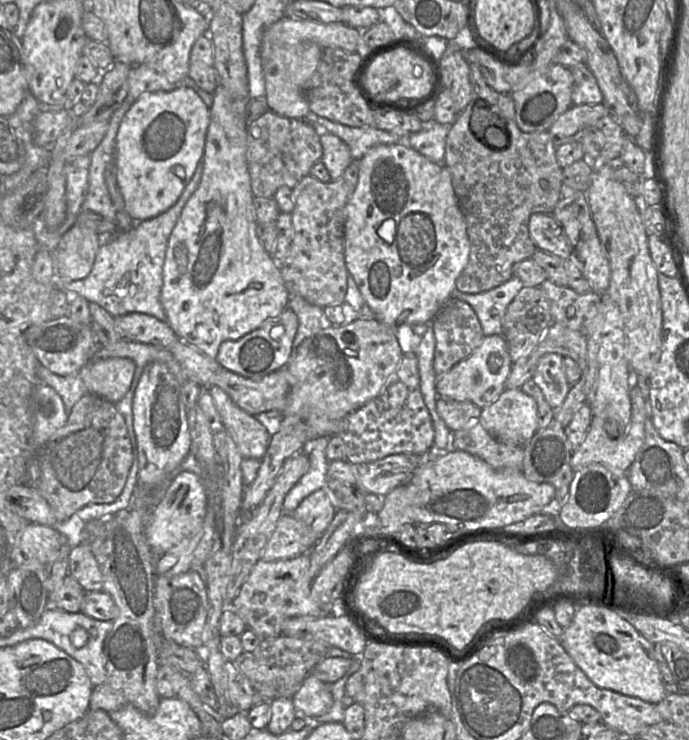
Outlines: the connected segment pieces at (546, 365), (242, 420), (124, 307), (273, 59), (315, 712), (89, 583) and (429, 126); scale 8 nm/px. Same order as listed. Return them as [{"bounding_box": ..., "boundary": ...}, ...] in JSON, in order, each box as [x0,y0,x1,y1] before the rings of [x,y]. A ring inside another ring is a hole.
[{"bounding_box":[532,353,571,410],"boundary":[[[557,353],[545,354],[540,359],[532,380],[553,410],[561,407],[571,388],[564,372],[564,357]]]},{"bounding_box":[203,386,271,460],"boundary":[[[212,386],[203,389],[212,396],[223,424],[242,457],[262,460],[271,435],[257,416],[250,415],[239,408],[220,387]]]},{"bounding_box":[55,162,203,322],"boundary":[[[200,162],[188,185],[185,187],[178,201],[165,212],[156,217],[136,221],[133,227],[125,232],[117,232],[107,243],[100,245],[93,268],[90,274],[81,280],[69,281],[62,279],[57,273],[55,275],[55,287],[68,293],[77,293],[89,303],[96,303],[108,311],[113,317],[137,312],[148,314],[161,321],[166,322],[166,314],[160,302],[160,293],[163,286],[163,264],[165,260],[168,240],[181,211],[189,197],[196,190],[202,174],[203,164]]]},{"bounding_box":[261,17,362,119],"boundary":[[[283,17],[266,29],[262,38],[261,61],[265,79],[265,99],[270,111],[293,119],[304,119],[311,111],[305,96],[305,84],[316,71],[322,53],[327,48],[341,48],[356,52],[361,43],[362,31],[345,23],[318,23],[313,21]]]},{"bounding_box":[292,673,333,718],"boundary":[[[309,673],[292,696],[297,718],[316,718],[325,714],[333,704],[331,684]]]},{"bounding_box":[68,543,103,593],"boundary":[[[88,543],[74,546],[68,554],[69,575],[75,578],[86,593],[103,591],[103,575]]]},{"bounding_box":[406,119,451,165],"boundary":[[[432,119],[431,123],[425,123],[425,126],[420,131],[408,135],[406,137],[406,144],[427,157],[432,162],[438,165],[444,165],[446,137],[450,126],[451,125],[439,124]]]}]

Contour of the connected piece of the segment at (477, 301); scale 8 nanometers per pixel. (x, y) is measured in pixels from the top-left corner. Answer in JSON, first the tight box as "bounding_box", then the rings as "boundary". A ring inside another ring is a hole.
{"bounding_box":[451,275,524,337],"boundary":[[[513,275],[505,283],[485,292],[468,294],[454,290],[451,299],[462,300],[473,308],[485,337],[502,335],[502,319],[507,307],[524,286],[522,280]]]}

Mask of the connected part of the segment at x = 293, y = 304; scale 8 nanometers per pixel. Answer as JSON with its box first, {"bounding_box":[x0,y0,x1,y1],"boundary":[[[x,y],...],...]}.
{"bounding_box":[288,296,330,351],"boundary":[[[291,296],[288,306],[298,318],[298,328],[293,341],[293,351],[307,338],[316,334],[320,329],[330,326],[321,307],[307,302],[300,296]]]}

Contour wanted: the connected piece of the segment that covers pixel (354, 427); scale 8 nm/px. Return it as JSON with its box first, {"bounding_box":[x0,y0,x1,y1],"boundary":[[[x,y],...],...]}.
{"bounding_box":[338,352,435,466],"boundary":[[[408,352],[403,355],[393,375],[393,382],[388,385],[381,395],[344,419],[344,429],[341,430],[338,435],[346,446],[346,461],[355,466],[375,462],[394,454],[408,453],[424,455],[432,451],[434,447],[435,431],[431,414],[425,405],[420,390],[418,359],[414,352]]]}

